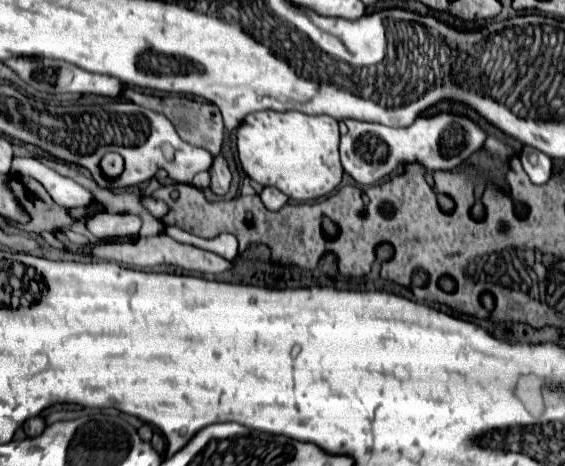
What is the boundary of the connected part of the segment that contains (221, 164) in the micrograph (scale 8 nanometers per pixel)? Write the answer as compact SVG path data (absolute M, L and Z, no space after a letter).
M222 152L218 154L218 158L216 158L214 162L216 162L216 164L210 168L210 176L212 176L210 190L212 190L214 194L218 194L218 196L224 196L224 194L228 192L228 188L230 188L232 176L230 176L230 170L228 170L228 164L226 164Z

